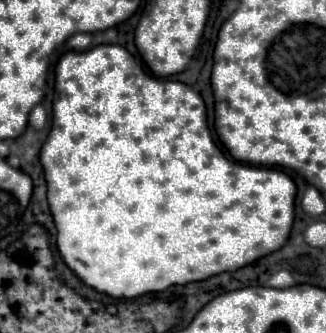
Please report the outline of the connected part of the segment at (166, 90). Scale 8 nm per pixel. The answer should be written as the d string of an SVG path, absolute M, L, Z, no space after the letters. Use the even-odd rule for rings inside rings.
M116 44L94 46L84 52L66 52L56 66L56 92L52 104L52 128L40 150L40 164L44 168L46 178L46 198L50 204L50 212L56 224L56 248L66 266L90 288L96 292L108 294L112 298L138 298L148 292L160 292L176 284L188 284L206 280L210 276L238 270L256 262L258 258L272 254L284 246L288 240L292 220L294 220L294 196L296 186L290 176L276 168L260 168L260 166L244 166L224 156L222 150L214 144L212 134L206 124L206 106L200 94L196 94L190 86L172 82L172 80L156 80L150 76L134 56Z

